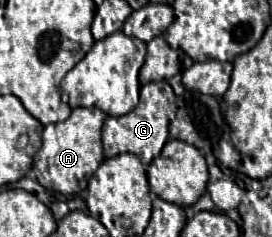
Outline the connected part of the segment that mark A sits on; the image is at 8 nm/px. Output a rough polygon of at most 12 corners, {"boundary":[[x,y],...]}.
{"boundary":[[100,108],[42,132],[36,180],[78,194],[104,160]]}

